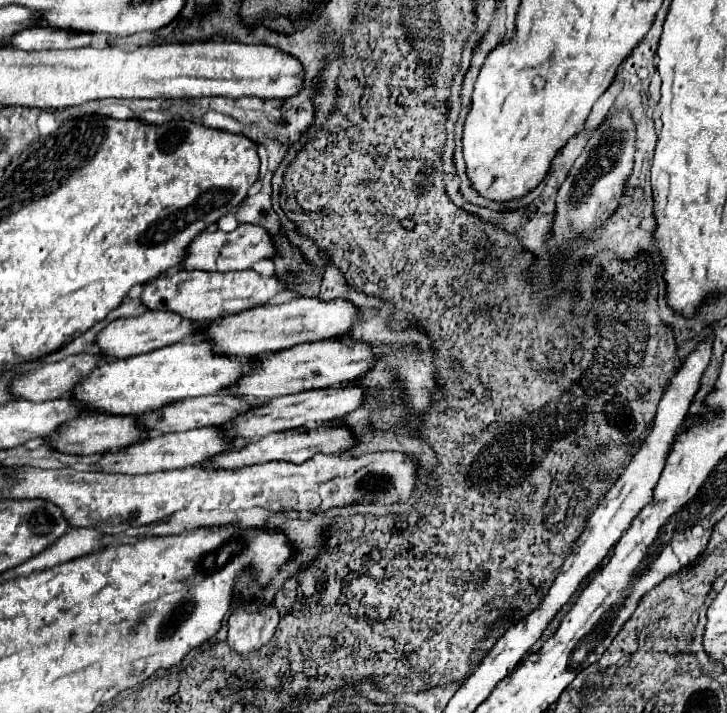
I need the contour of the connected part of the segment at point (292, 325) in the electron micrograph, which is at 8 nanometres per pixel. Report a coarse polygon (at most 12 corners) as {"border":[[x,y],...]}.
{"border":[[300,296],[210,322],[230,356],[258,358],[340,336],[344,298]]}

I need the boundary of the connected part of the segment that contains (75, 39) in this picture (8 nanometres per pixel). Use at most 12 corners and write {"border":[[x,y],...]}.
{"border":[[28,28],[10,40],[20,50],[72,50],[94,34]]}

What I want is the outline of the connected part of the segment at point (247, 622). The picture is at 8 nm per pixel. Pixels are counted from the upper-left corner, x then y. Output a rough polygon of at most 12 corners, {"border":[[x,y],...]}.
{"border":[[238,608],[228,618],[228,646],[238,654],[266,646],[278,612]]}

